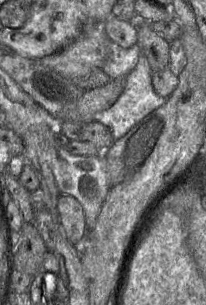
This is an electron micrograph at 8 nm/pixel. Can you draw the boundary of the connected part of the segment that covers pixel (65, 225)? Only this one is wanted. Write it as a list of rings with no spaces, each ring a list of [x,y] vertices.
[[[61,194],[57,204],[58,222],[67,238],[76,246],[83,244],[87,236],[85,214],[80,202],[71,195]]]

